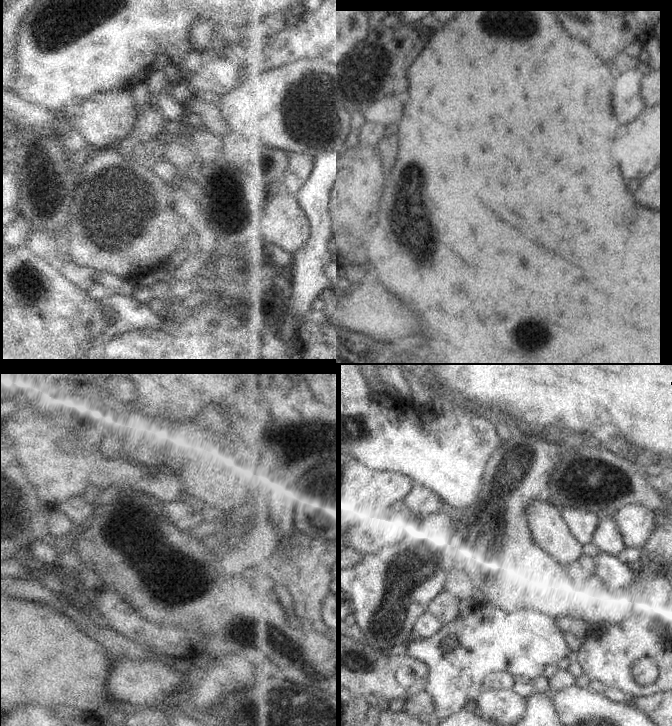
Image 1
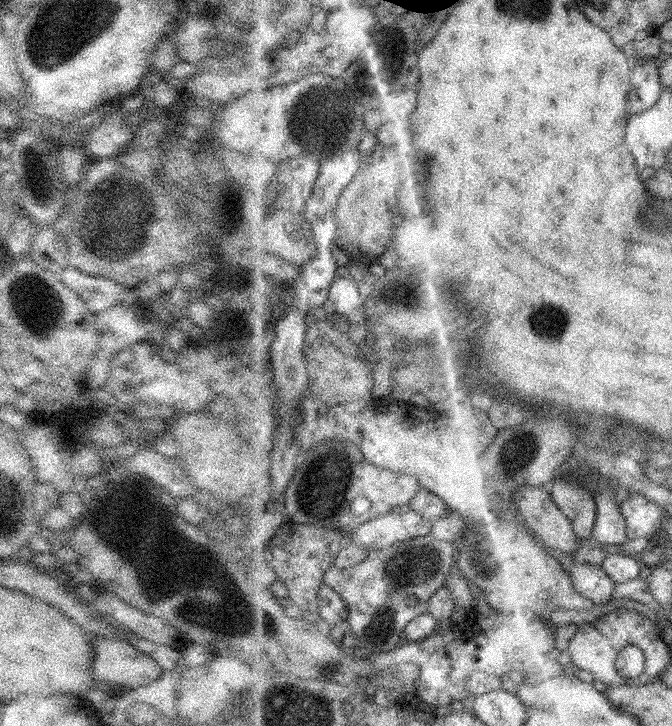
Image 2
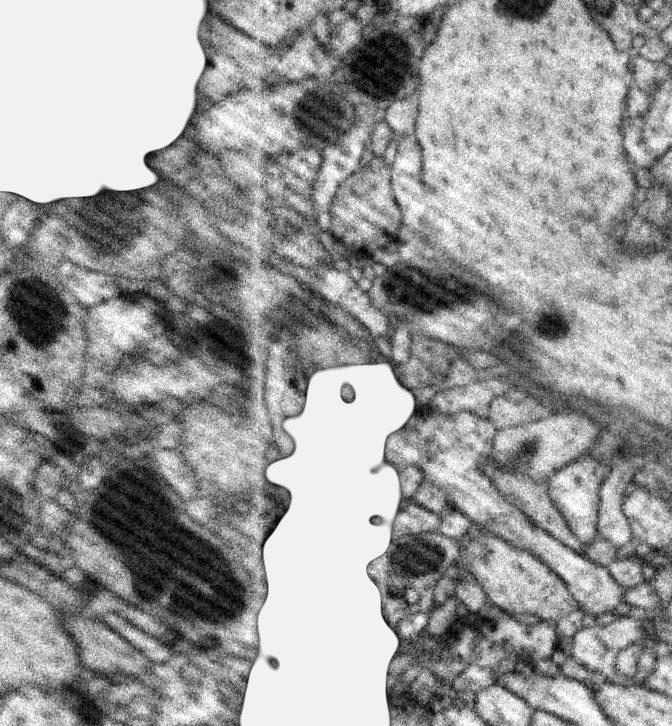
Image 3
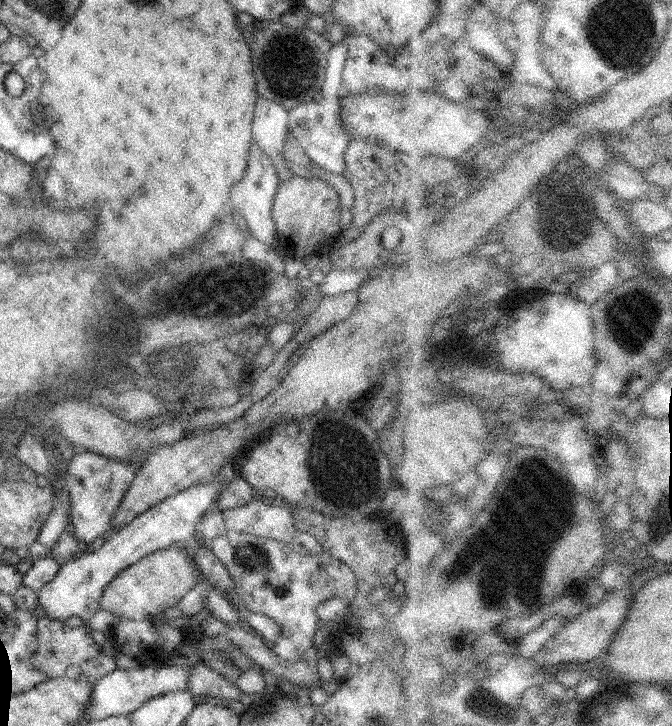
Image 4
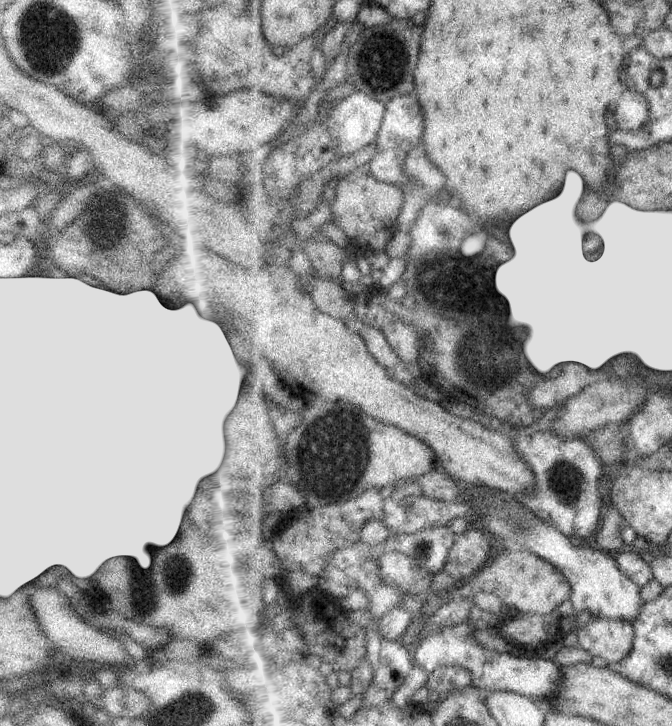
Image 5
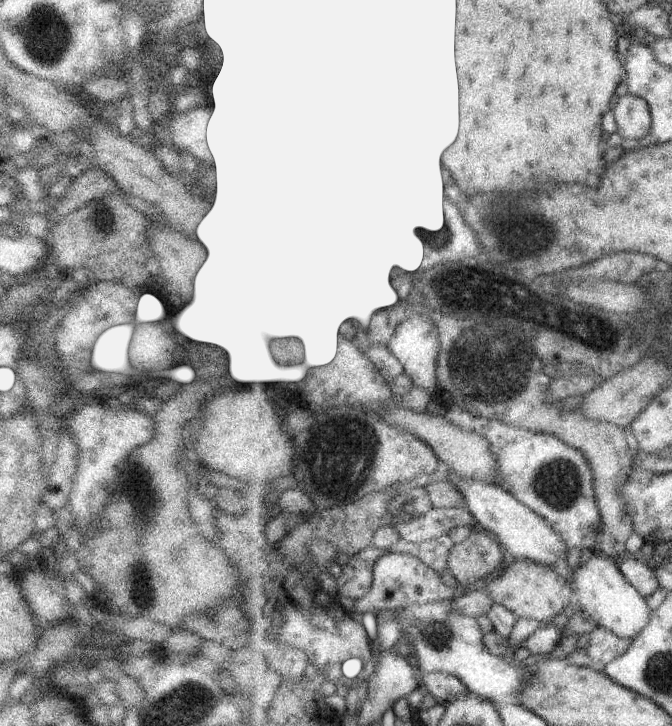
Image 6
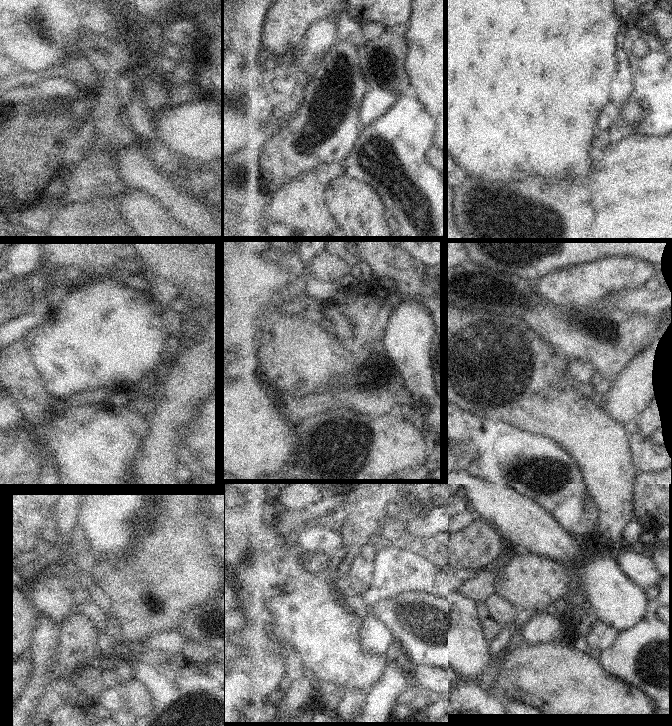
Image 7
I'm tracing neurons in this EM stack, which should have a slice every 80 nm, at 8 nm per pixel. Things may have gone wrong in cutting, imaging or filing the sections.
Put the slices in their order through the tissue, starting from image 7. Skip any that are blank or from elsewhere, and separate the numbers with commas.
7, 6, 5, 4, 3, 2, 1

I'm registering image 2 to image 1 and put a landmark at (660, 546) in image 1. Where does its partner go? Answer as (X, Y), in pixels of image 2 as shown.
(658, 541)

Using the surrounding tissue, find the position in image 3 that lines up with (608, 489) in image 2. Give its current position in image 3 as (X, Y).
(610, 494)

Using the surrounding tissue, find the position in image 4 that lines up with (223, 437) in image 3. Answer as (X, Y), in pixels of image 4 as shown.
(448, 437)

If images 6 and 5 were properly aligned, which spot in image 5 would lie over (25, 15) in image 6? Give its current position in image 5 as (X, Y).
(26, 21)

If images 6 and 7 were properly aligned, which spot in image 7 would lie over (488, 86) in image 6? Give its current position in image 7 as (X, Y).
(488, 82)

